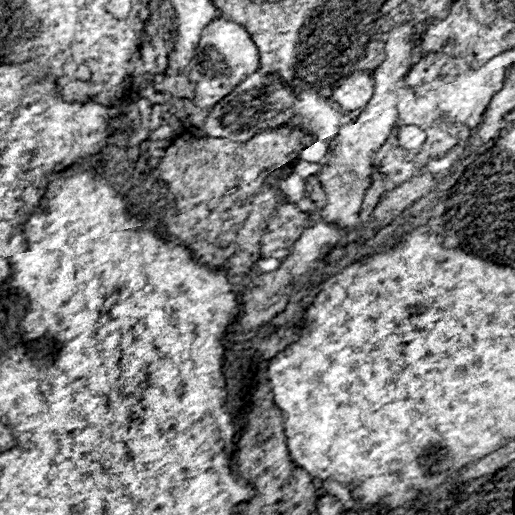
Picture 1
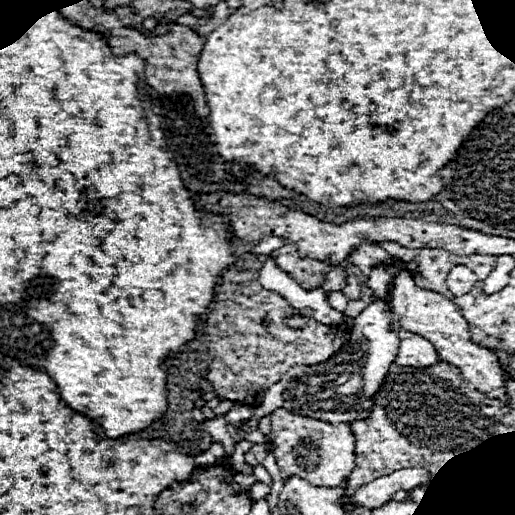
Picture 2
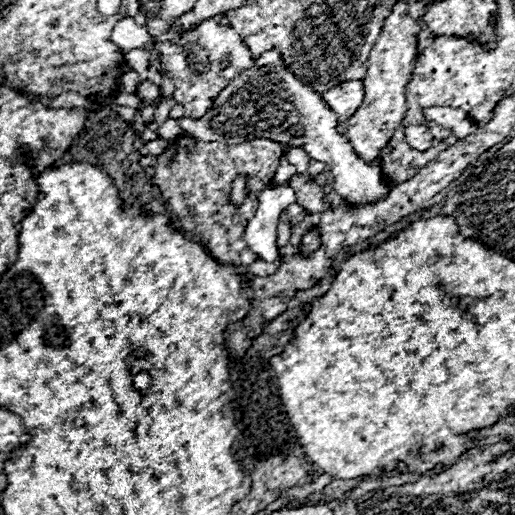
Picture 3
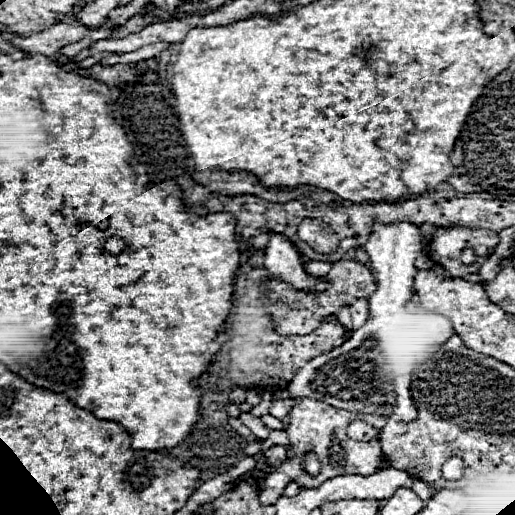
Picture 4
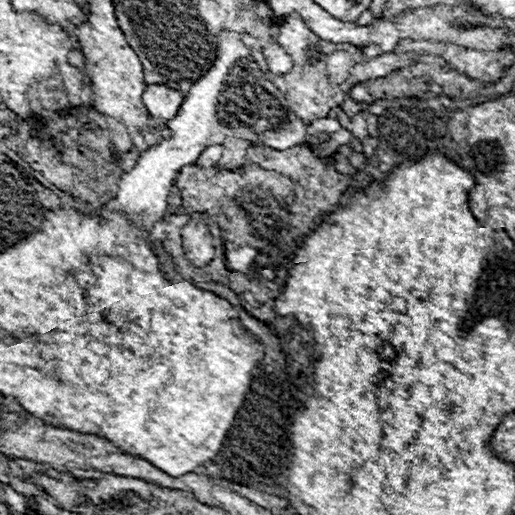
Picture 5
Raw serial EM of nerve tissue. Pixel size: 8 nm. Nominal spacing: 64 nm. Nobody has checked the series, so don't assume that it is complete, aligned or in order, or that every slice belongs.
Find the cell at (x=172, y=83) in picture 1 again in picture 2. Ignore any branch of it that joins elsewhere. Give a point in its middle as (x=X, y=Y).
(x=254, y=456)

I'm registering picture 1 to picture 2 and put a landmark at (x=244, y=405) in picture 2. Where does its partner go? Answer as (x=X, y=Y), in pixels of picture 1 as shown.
(x=179, y=134)

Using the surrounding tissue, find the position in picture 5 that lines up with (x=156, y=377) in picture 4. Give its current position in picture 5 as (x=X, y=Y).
(x=412, y=225)

